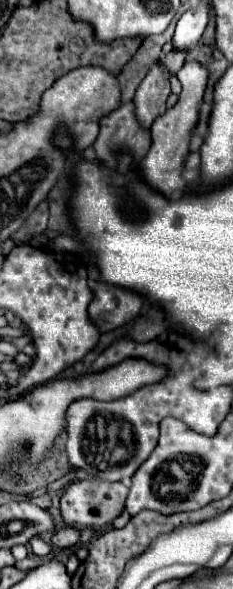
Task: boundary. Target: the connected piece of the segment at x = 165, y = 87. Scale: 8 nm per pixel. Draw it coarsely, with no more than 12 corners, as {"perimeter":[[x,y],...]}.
{"perimeter":[[156,63],[134,95],[136,119],[150,127],[166,111],[170,83]]}

